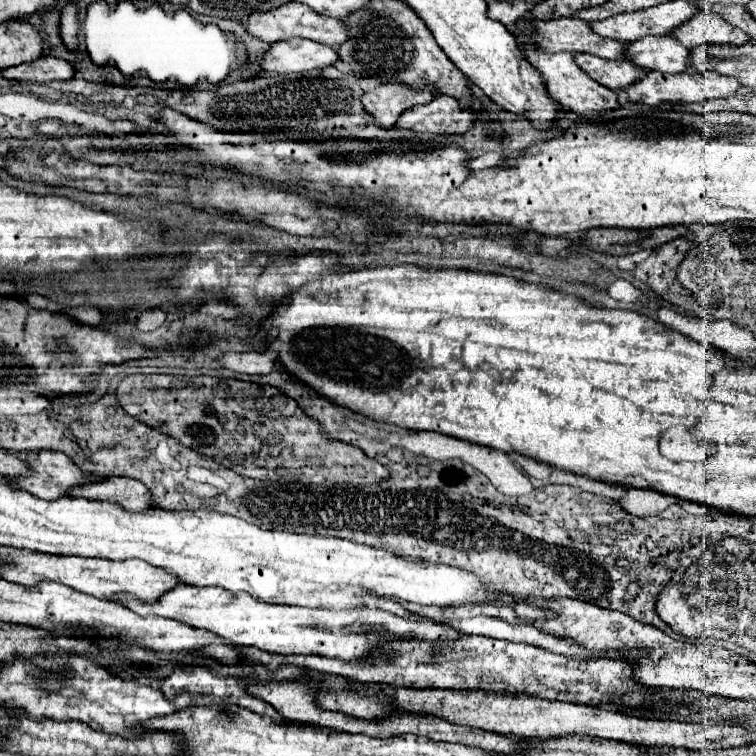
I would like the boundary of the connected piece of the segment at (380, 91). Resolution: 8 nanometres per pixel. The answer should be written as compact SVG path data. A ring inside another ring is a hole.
M388 82L388 84L380 84L372 92L364 94L362 106L370 116L374 116L374 122L378 126L392 128L404 110L418 106L418 104L432 102L432 100L434 100L434 92L430 88L416 92L408 86Z

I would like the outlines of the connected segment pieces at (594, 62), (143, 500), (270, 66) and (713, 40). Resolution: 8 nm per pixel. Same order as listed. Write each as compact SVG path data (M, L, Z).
M574 54L574 60L592 80L612 90L626 88L646 74L646 70L634 66L630 60L604 60L592 54Z
M102 478L98 484L84 484L82 488L70 490L70 496L88 500L108 500L128 512L148 512L150 492L146 486L132 478Z
M290 38L270 44L270 48L264 52L258 64L264 72L296 74L296 72L330 66L336 60L338 54L332 46L316 44L306 38Z
M698 12L692 20L686 20L670 36L674 36L680 44L686 44L686 48L696 48L698 44L736 44L732 42L732 36L728 36L728 30L732 28L726 24L718 14L714 12Z

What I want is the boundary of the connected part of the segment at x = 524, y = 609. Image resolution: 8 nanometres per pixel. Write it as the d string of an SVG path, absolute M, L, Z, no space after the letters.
M514 604L514 608L516 608L516 614L518 614L518 616L524 616L524 620L530 620L530 618L546 618L546 616L550 616L548 612L540 610L540 608L534 608L534 606L530 606L530 604Z

